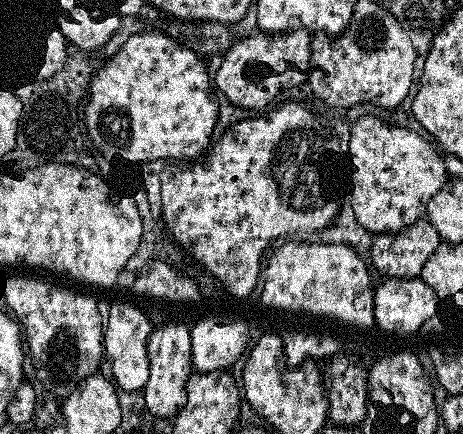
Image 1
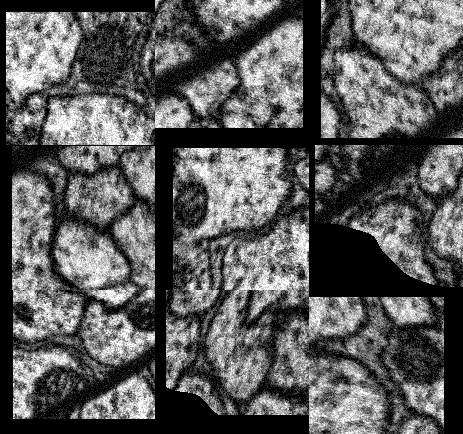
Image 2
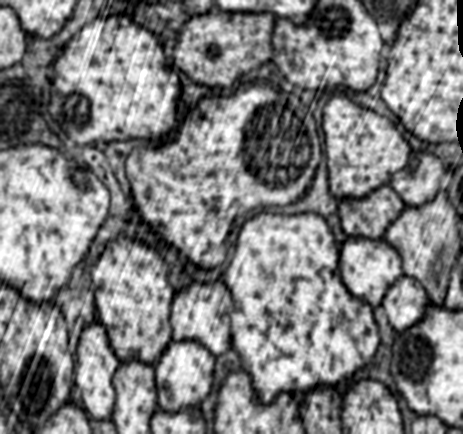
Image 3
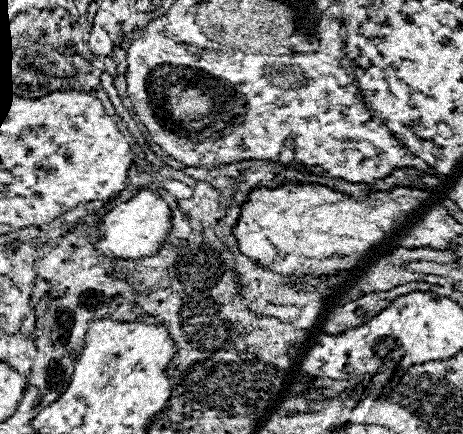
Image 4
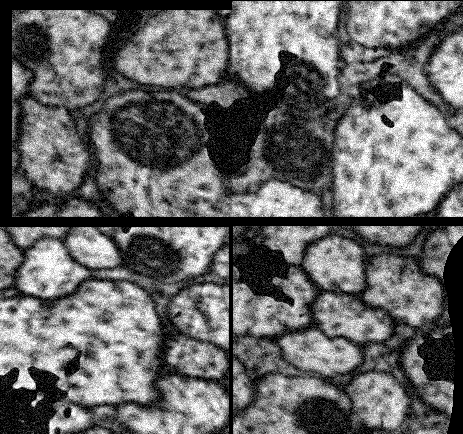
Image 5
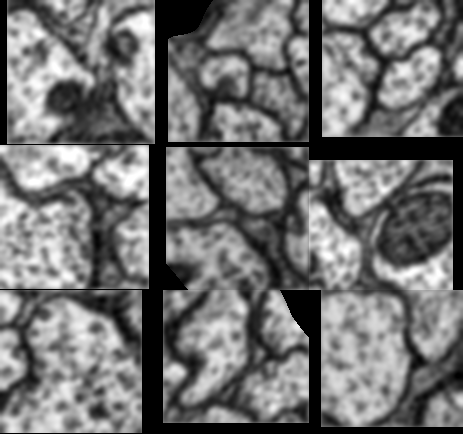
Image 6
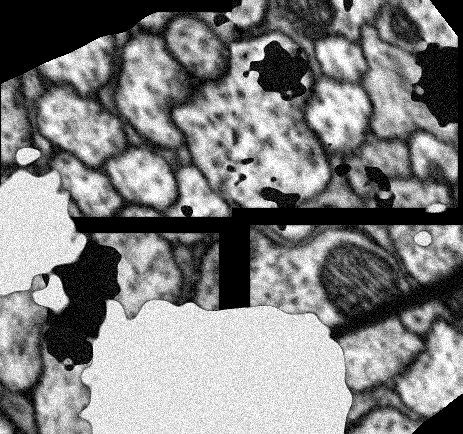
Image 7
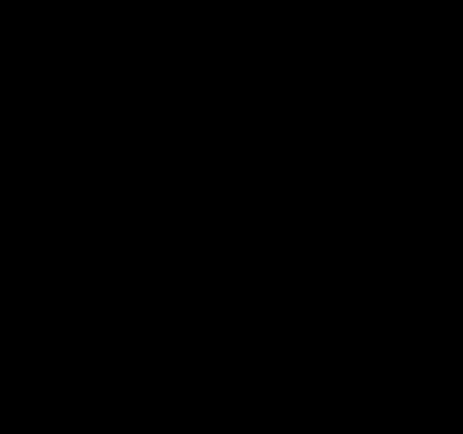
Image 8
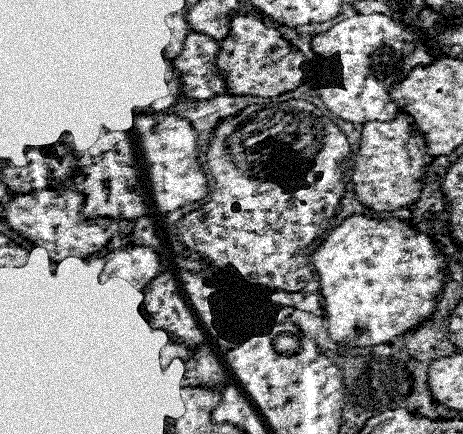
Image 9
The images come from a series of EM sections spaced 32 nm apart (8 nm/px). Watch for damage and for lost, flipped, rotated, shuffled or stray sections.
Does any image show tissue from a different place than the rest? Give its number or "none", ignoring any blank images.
4

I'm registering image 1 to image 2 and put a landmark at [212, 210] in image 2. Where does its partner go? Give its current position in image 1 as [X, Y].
[137, 133]

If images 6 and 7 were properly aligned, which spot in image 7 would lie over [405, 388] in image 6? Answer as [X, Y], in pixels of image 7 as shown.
[38, 425]

